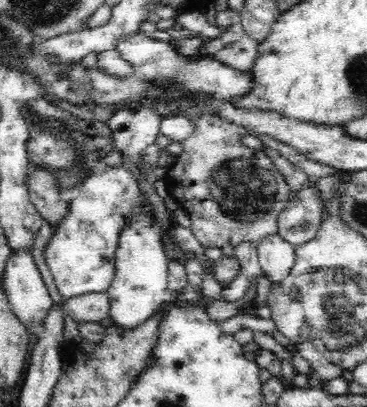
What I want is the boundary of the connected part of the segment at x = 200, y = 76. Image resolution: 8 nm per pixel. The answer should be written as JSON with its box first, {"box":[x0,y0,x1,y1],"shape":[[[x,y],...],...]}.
{"box":[114,33,254,100],"shape":[[[145,33],[121,35],[115,39],[114,51],[118,52],[121,60],[134,67],[139,73],[144,75],[144,79],[166,79],[170,83],[181,85],[188,91],[204,91],[204,93],[214,93],[214,97],[222,100],[230,98],[242,98],[254,89],[254,72],[252,70],[235,69],[222,63],[219,59],[200,57],[200,59],[184,58],[180,51],[174,51],[172,45],[152,41]]]}

